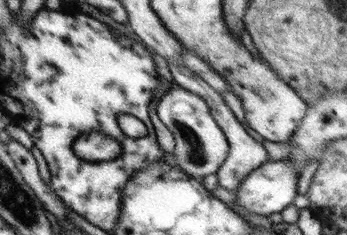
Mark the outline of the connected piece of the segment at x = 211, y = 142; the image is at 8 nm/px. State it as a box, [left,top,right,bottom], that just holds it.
[156,86,229,177]

